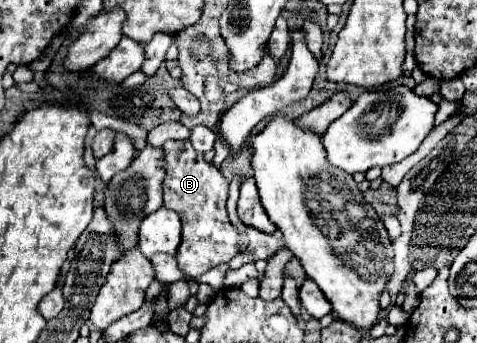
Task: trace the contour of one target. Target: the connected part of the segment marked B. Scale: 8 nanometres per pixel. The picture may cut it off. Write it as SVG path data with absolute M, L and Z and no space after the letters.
M168 140L164 144L166 152L166 178L164 178L164 206L178 212L182 220L182 242L178 246L176 258L178 268L188 278L198 278L210 268L230 262L238 250L238 228L230 222L226 212L228 180L212 164L206 162L200 152L192 148L188 140Z

